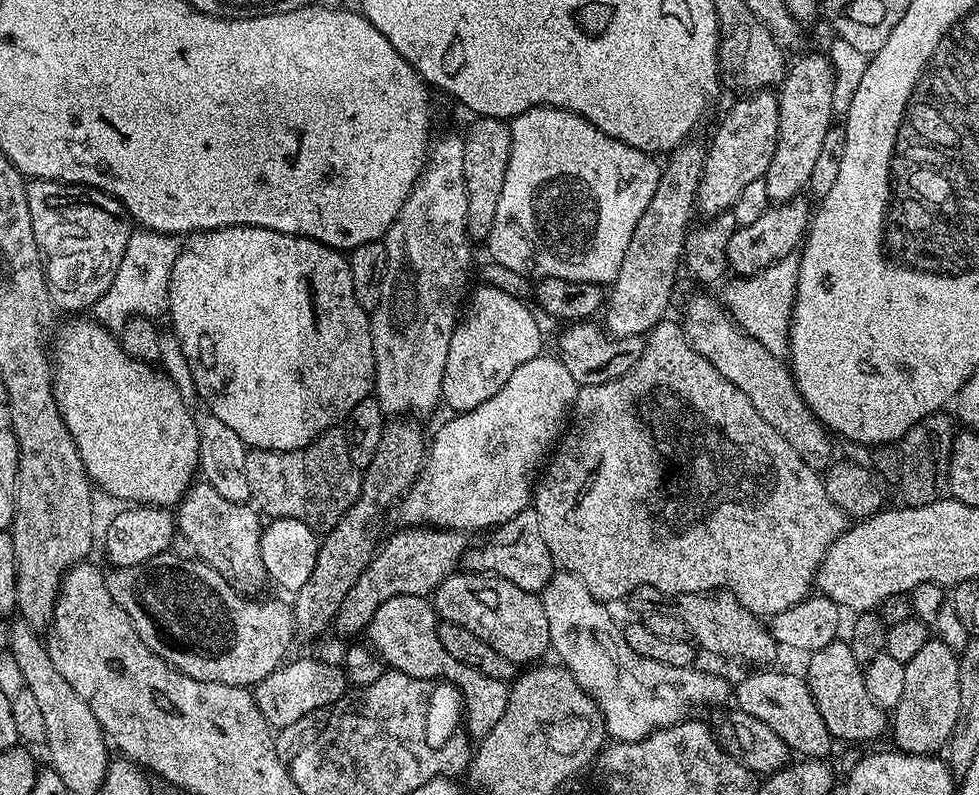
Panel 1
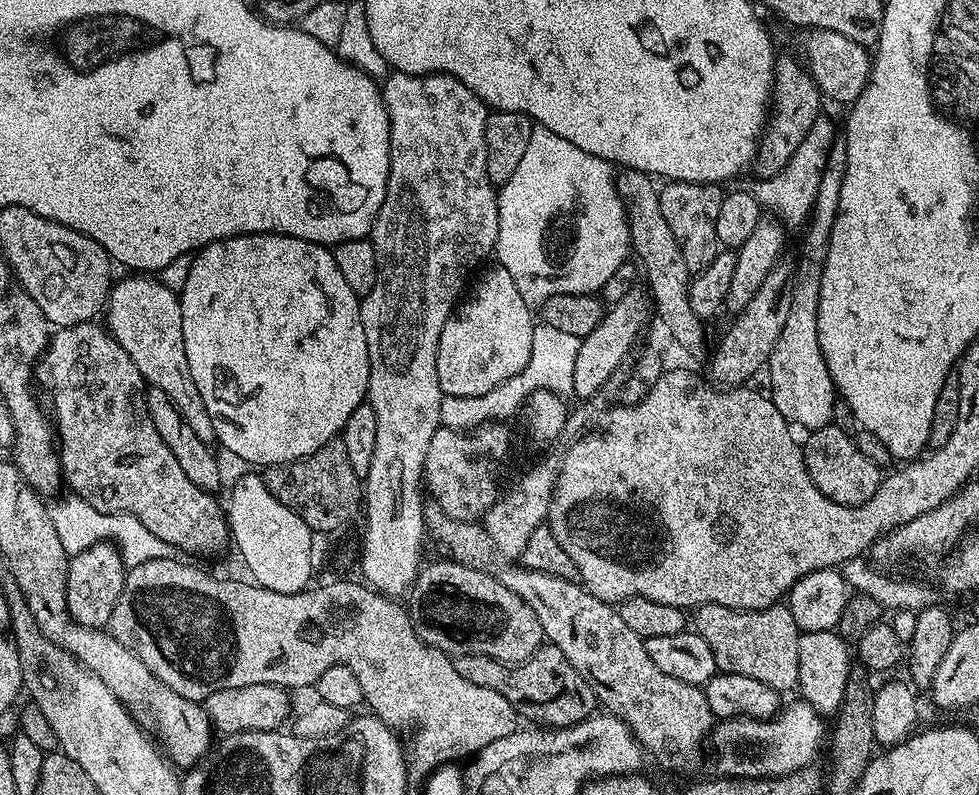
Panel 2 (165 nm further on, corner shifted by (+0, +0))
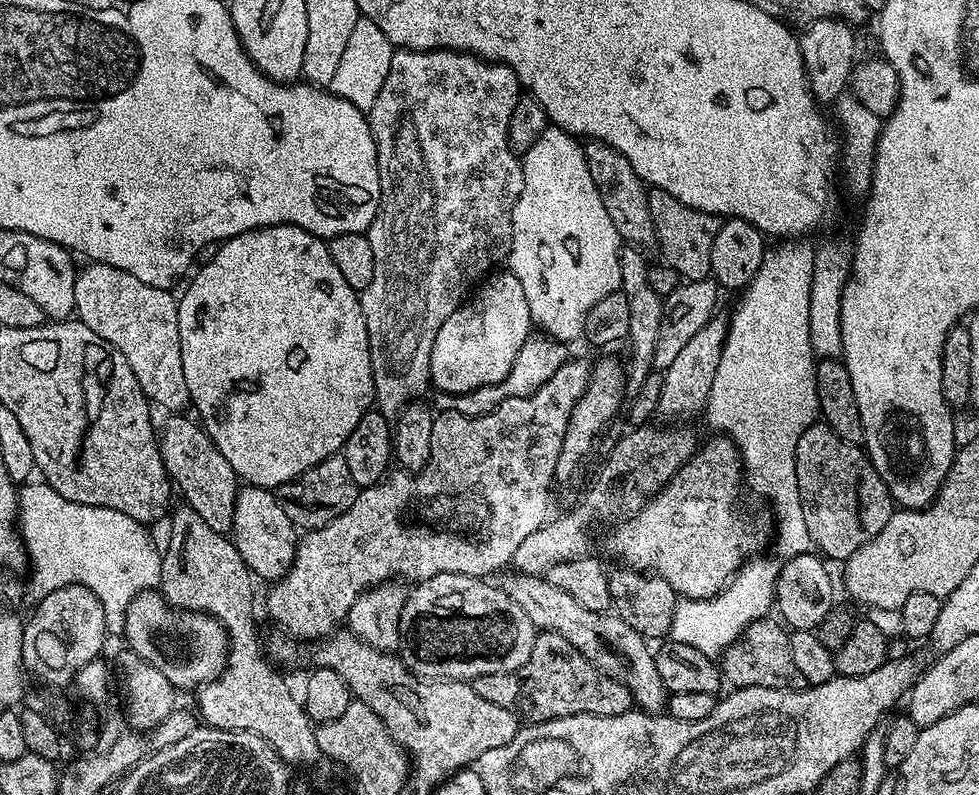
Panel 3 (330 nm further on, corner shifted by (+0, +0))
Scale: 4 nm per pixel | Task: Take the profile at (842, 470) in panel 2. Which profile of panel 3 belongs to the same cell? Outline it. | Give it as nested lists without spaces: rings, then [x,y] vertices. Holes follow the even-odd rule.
[[[817,422],[798,438],[796,447],[796,477],[802,514],[806,514],[806,530],[810,530],[813,545],[821,548],[819,551],[829,561],[848,560],[854,550],[866,546],[890,522],[894,511],[892,494],[884,477],[868,459],[867,451],[850,441],[839,437],[827,424]]]

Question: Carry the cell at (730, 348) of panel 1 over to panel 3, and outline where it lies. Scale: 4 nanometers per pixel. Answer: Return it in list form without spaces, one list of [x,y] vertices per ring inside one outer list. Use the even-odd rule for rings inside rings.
[[[588,140],[583,145],[583,150],[590,166],[590,178],[594,178],[594,186],[602,198],[602,206],[606,206],[606,214],[610,214],[610,222],[614,222],[614,230],[618,230],[621,241],[641,250],[647,249],[647,244],[655,245],[656,231],[648,205],[649,189],[634,166],[630,166],[630,162],[626,162],[626,158],[618,154],[618,150],[601,140]]]

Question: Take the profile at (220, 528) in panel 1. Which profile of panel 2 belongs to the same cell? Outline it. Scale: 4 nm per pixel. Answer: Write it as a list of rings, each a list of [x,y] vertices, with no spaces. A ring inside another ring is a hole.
[[[96,322],[78,324],[69,328],[56,328],[51,333],[48,348],[36,364],[35,381],[48,391],[52,399],[50,416],[54,421],[54,435],[58,441],[62,480],[70,487],[71,495],[79,496],[94,510],[138,518],[150,534],[170,542],[181,553],[193,552],[196,556],[212,556],[229,547],[230,533],[225,509],[213,493],[202,486],[194,486],[178,466],[178,458],[170,454],[170,446],[162,442],[162,434],[154,430],[146,399],[144,375],[134,366],[130,354],[108,331]]]

